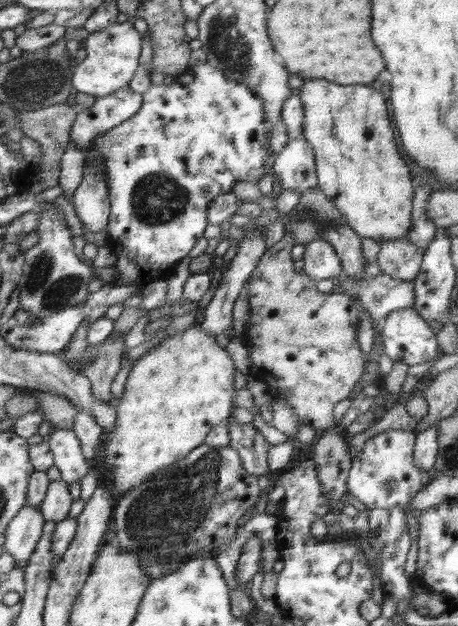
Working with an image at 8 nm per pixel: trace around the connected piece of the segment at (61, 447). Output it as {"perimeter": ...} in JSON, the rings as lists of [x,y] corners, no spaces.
{"perimeter":[[[62,428],[52,432],[47,439],[56,455],[56,466],[68,483],[81,481],[89,472],[96,470],[95,465],[87,462],[81,439],[75,430]]]}

